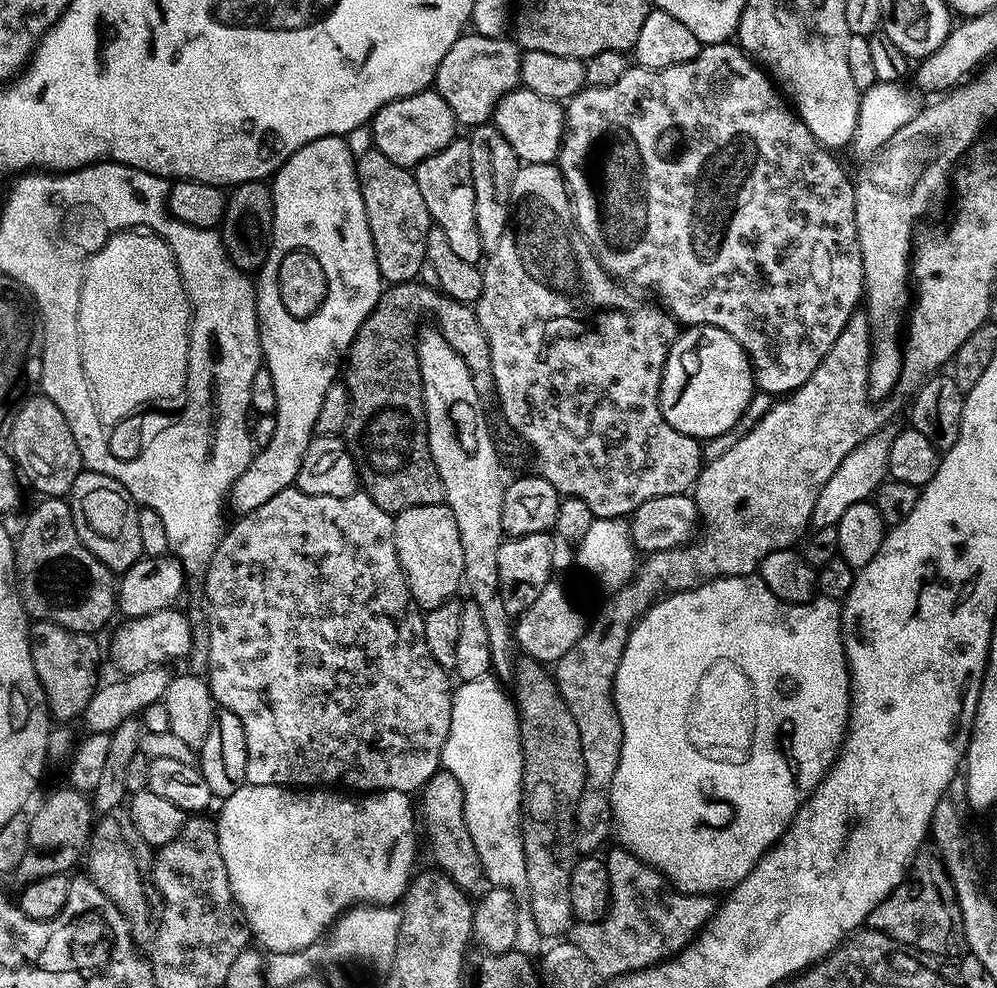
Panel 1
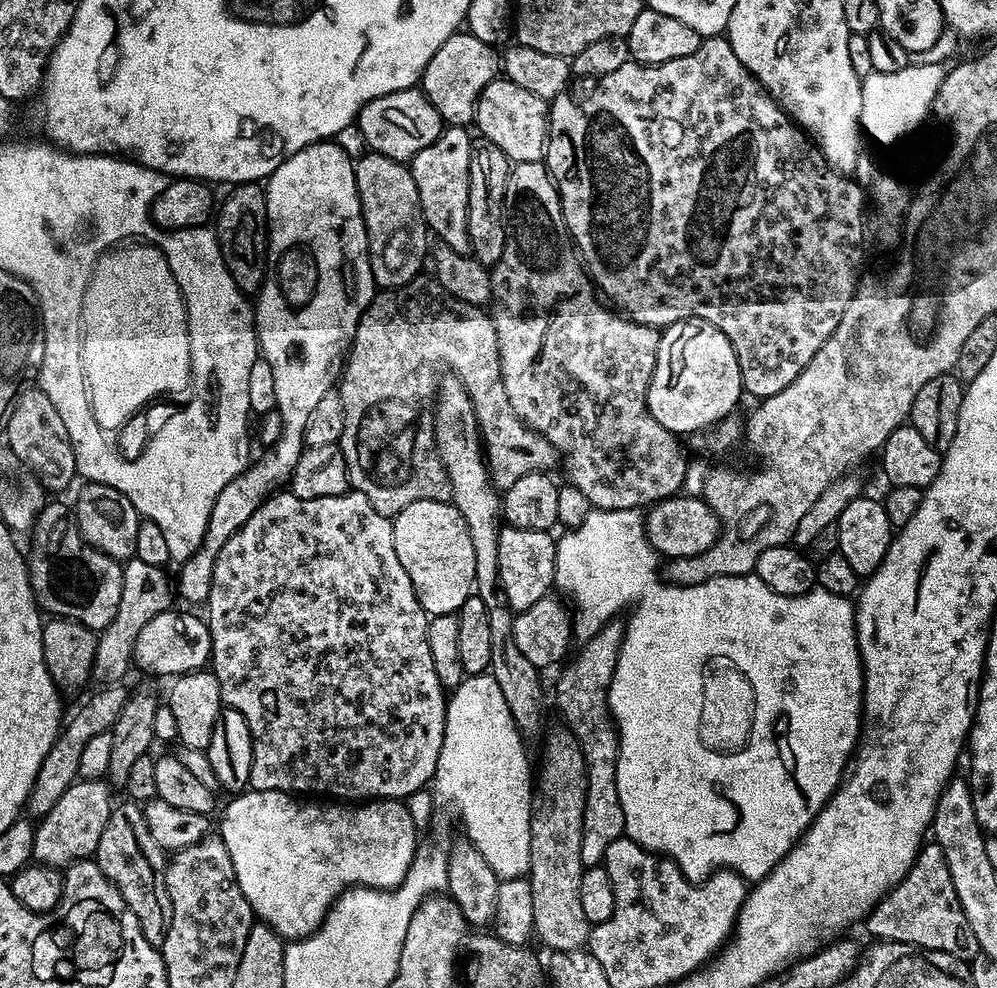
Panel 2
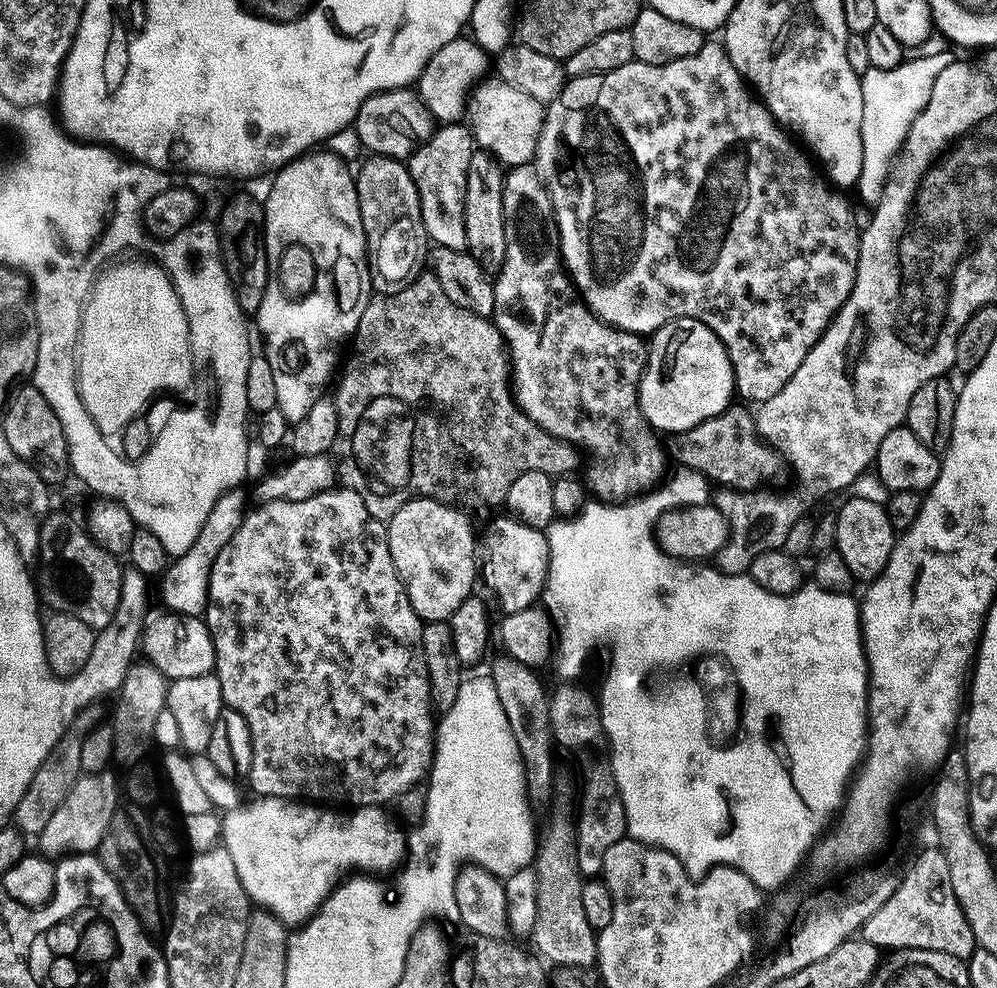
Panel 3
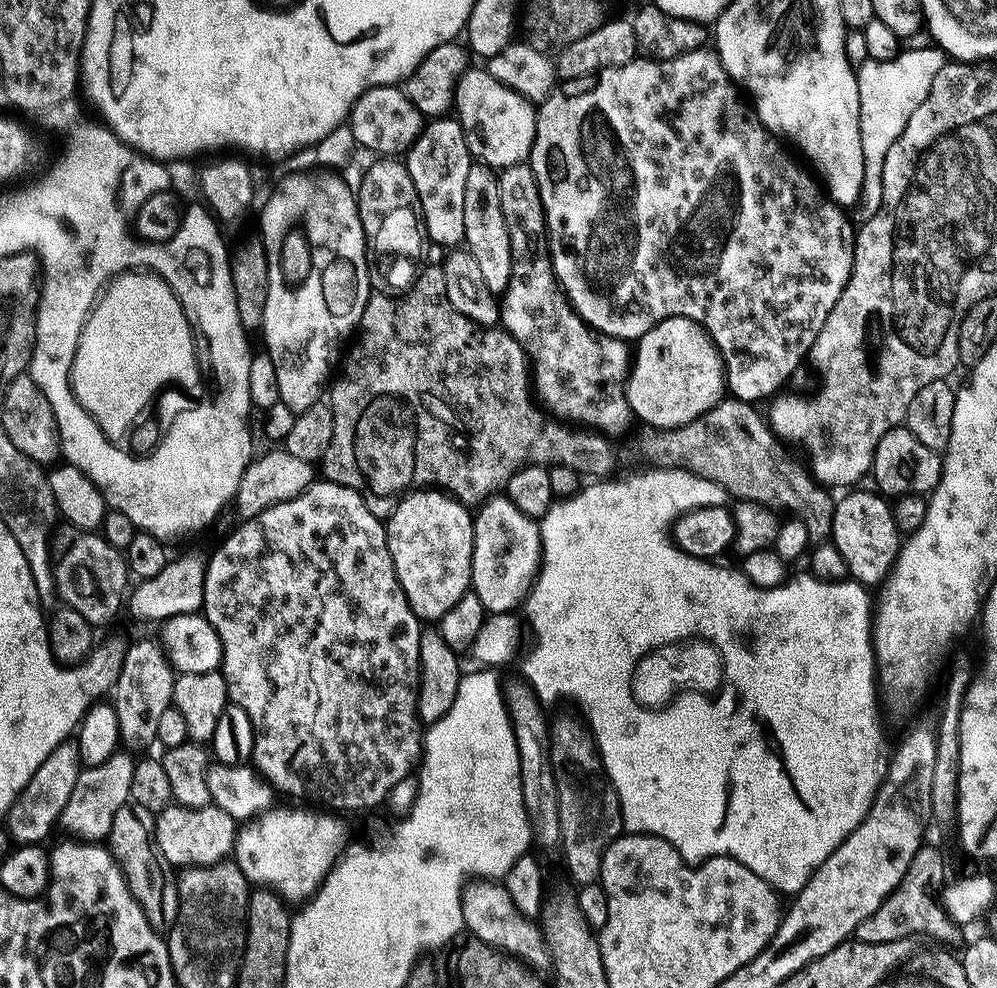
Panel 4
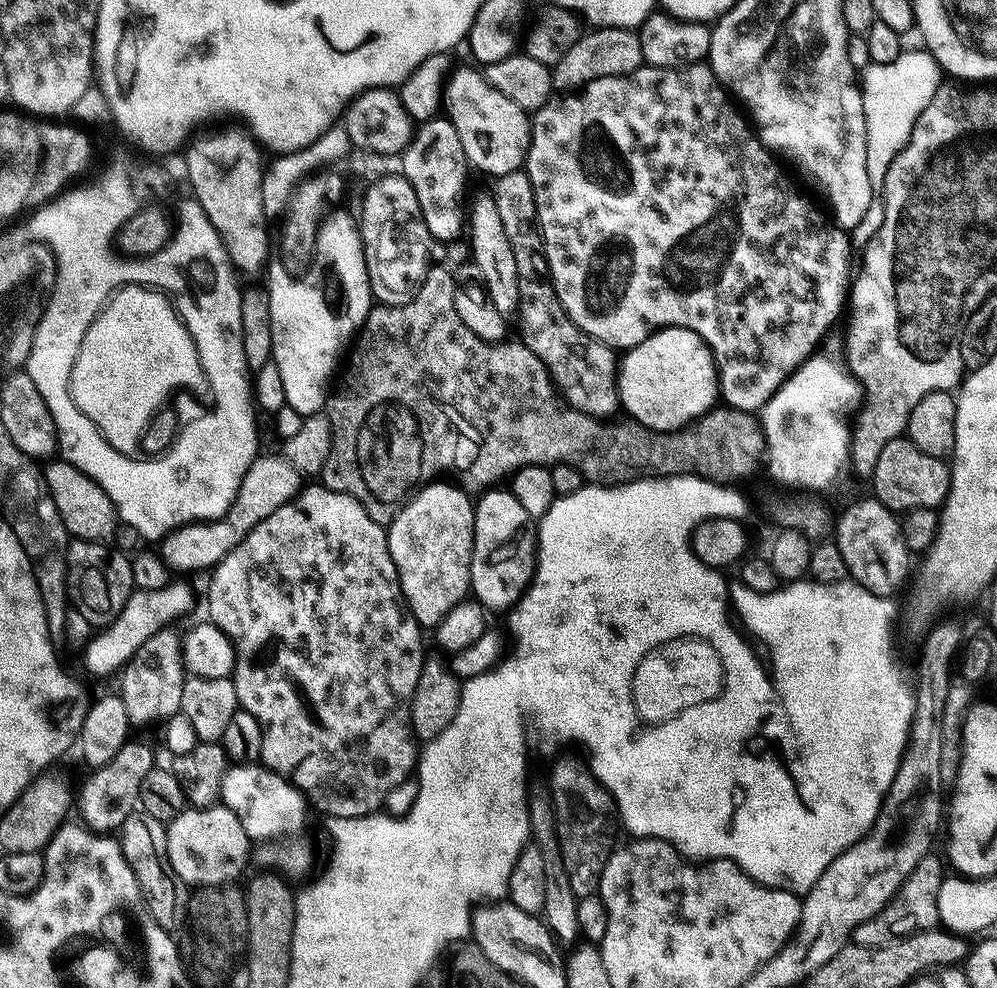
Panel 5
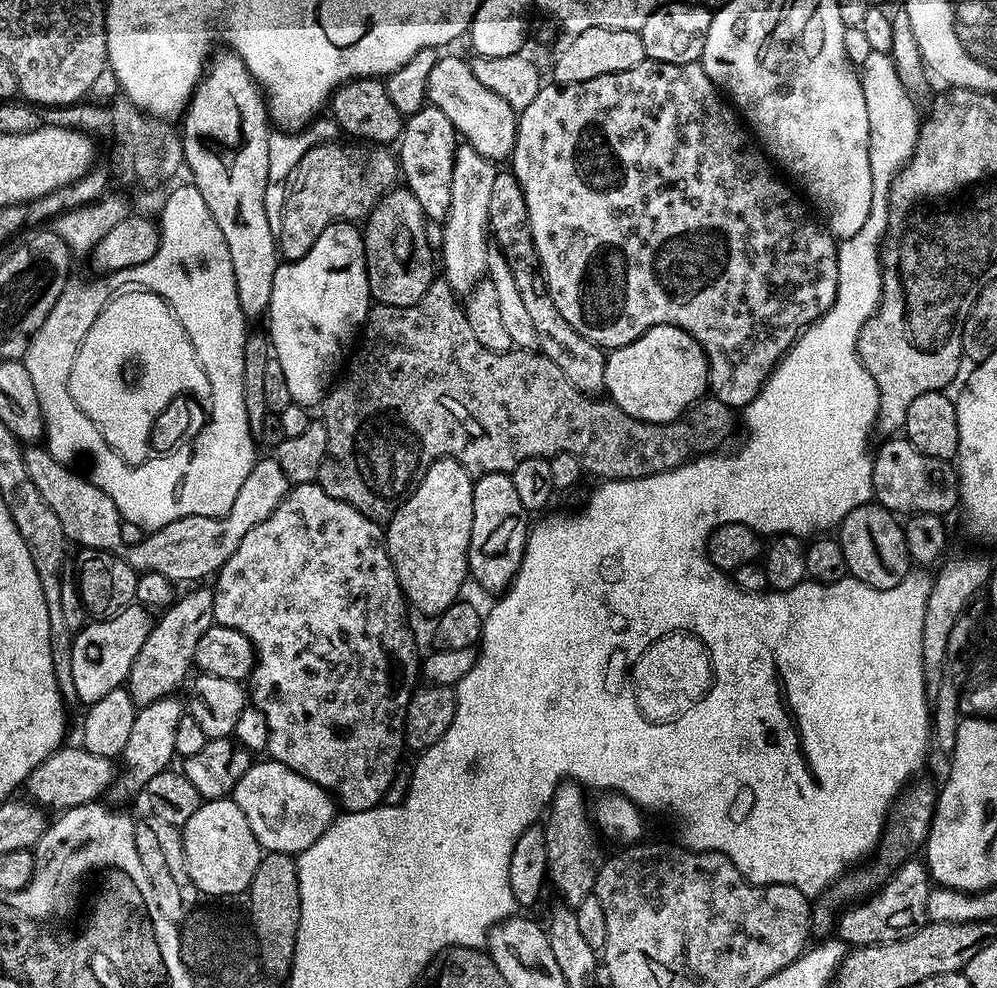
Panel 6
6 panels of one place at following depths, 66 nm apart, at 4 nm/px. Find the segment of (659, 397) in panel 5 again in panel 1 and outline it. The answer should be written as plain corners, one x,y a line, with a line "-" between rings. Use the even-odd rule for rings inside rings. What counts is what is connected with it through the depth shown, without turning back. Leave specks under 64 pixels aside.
709,324
688,326
672,341
660,383
660,409
666,422
670,422
674,430
687,436
695,436
701,442
712,440
715,436
730,431
743,418
744,411
752,400
752,392
754,393
752,361
744,345
726,334
726,330

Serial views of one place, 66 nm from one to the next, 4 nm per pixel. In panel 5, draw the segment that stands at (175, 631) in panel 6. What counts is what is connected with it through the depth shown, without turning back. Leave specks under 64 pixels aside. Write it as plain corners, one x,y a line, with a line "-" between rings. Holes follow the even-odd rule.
169,626
158,630
158,634
154,634
154,638
146,638
146,642
142,642
140,649
128,659
128,663
119,673
120,688
118,688
118,695
126,706
129,725
150,724
158,719
158,721
161,721
180,711
186,669
184,666
184,642
181,633
176,633
174,629
175,627

